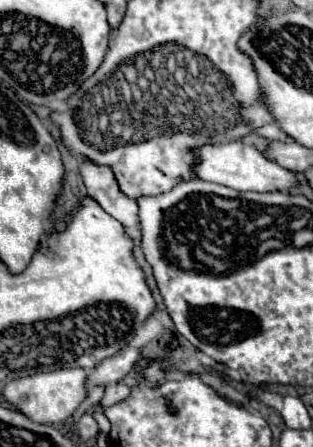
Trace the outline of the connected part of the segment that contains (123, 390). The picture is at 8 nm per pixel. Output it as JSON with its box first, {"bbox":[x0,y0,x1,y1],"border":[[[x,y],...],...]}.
{"bbox":[100,383,130,407],"border":[[[110,383],[106,387],[106,393],[104,393],[102,401],[100,401],[100,407],[110,407],[110,405],[126,399],[128,395],[130,395],[130,387],[128,385],[124,385],[124,383]]]}

